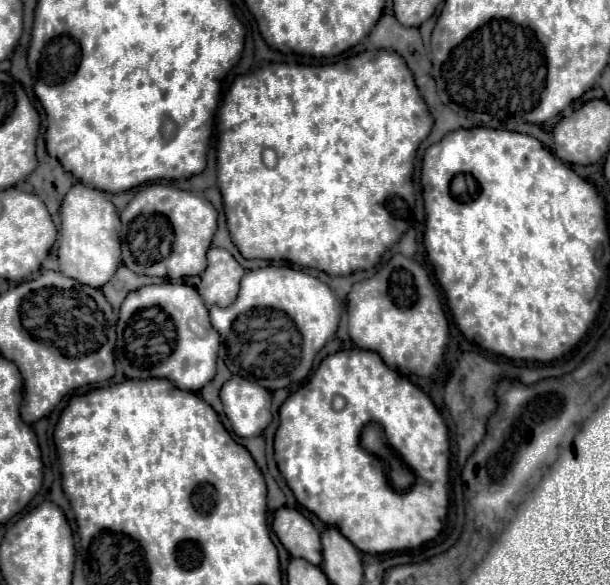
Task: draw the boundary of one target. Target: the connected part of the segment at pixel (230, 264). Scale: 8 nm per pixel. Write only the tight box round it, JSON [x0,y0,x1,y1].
[197,247,245,305]

